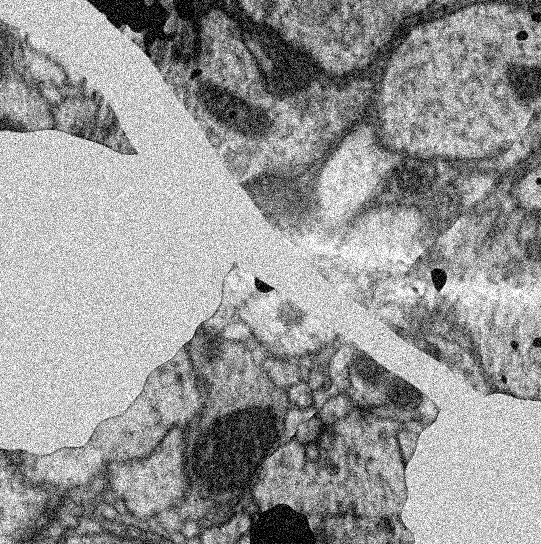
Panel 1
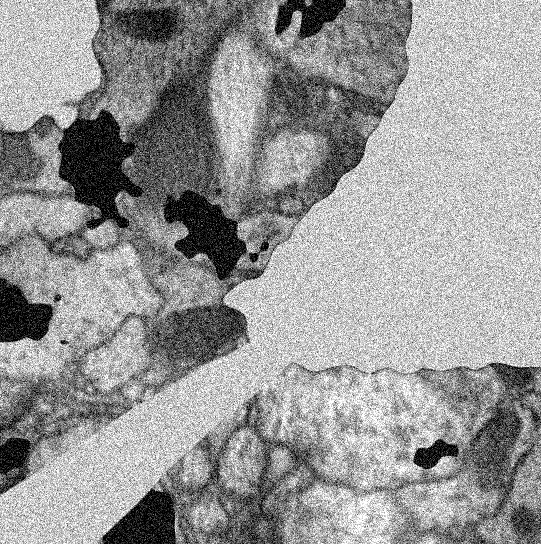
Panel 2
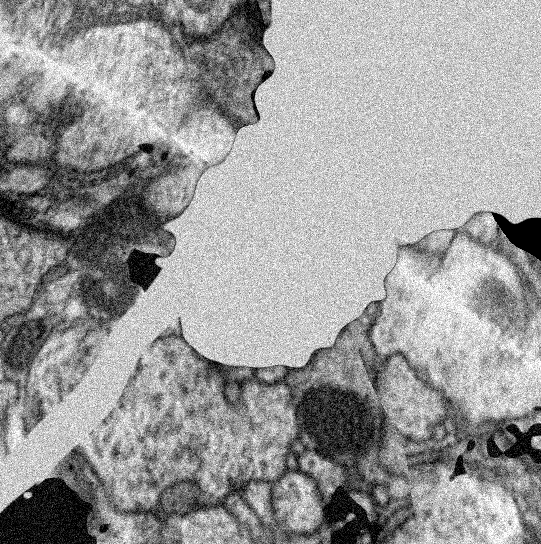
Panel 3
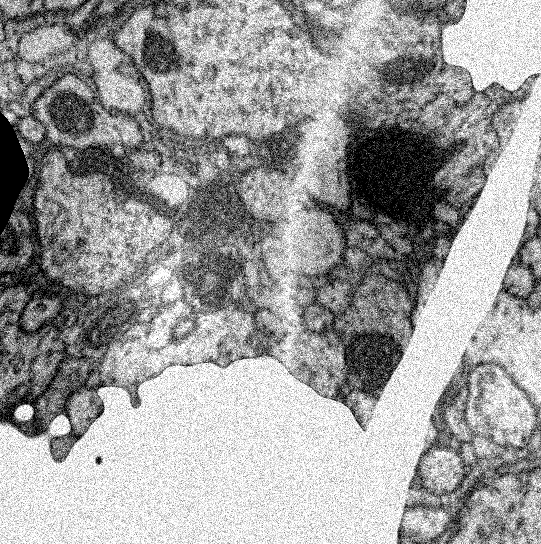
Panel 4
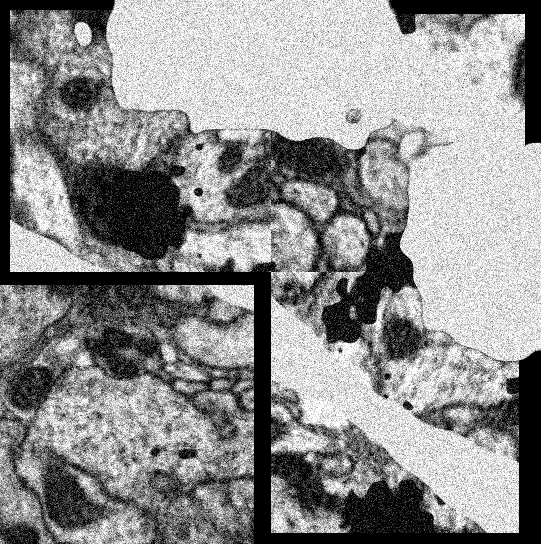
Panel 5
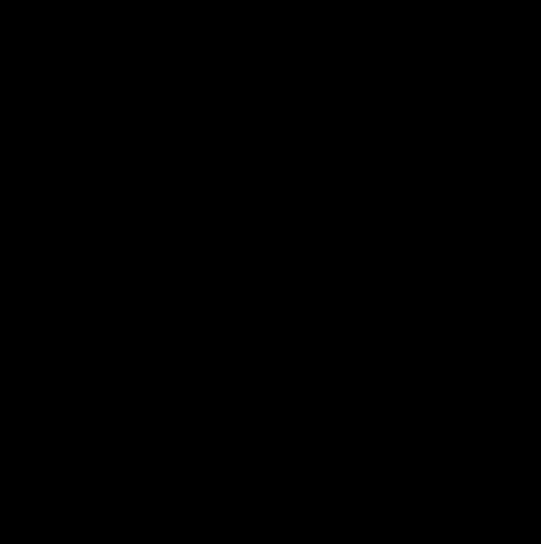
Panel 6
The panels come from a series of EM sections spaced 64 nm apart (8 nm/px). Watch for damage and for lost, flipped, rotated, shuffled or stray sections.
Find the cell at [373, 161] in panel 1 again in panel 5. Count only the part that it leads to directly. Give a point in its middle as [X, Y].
[39, 187]

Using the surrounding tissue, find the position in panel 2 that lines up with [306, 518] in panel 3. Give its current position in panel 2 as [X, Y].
[231, 477]

